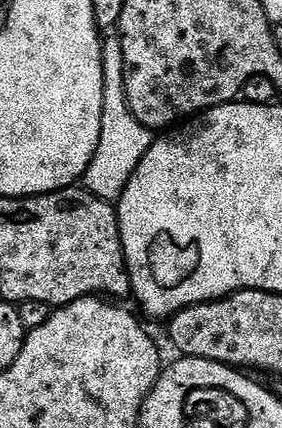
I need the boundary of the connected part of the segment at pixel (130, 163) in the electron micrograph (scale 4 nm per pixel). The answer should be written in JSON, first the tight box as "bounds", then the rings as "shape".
{"bounds":[84,37,156,204],"shape":[[[117,37],[105,39],[102,48],[104,64],[104,108],[100,120],[100,144],[96,144],[96,152],[86,169],[84,189],[105,202],[116,204],[121,200],[124,188],[128,188],[128,180],[132,180],[132,172],[144,160],[148,148],[156,141],[155,135],[136,116],[132,116],[132,108],[126,103],[124,88],[124,60]]]}

